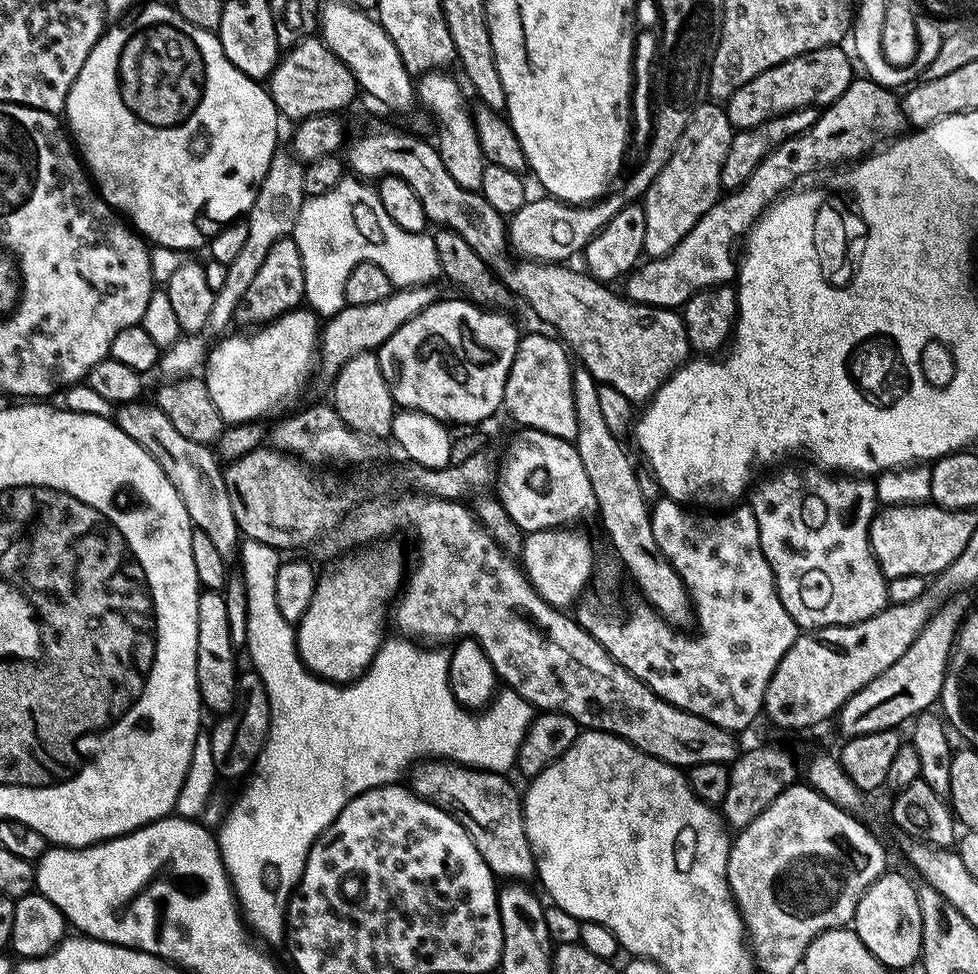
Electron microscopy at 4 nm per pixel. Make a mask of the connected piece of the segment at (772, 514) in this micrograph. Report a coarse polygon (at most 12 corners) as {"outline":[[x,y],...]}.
{"outline":[[819,466],[750,507],[797,629],[889,605],[876,486]]}

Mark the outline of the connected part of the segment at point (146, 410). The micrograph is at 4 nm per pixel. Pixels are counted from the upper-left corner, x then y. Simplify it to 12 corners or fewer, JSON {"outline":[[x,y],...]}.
{"outline":[[155,403],[114,423],[162,466],[193,528],[226,562],[242,533],[217,453]]}

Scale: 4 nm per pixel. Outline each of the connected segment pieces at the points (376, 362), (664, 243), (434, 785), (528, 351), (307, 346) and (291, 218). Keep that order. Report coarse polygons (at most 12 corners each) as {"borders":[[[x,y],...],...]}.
{"borders":[[[375,351],[350,358],[331,384],[346,426],[391,433],[398,406]],[[692,111],[642,197],[644,250],[659,258],[720,199],[727,111]],[[443,758],[407,787],[468,831],[492,875],[528,882],[537,853],[507,775]],[[521,335],[502,408],[575,441],[574,364],[559,339]],[[293,308],[207,353],[225,425],[299,394],[318,360],[315,312]],[[277,154],[227,264],[208,328],[233,323],[270,246],[289,239],[306,199],[304,164]]]}

